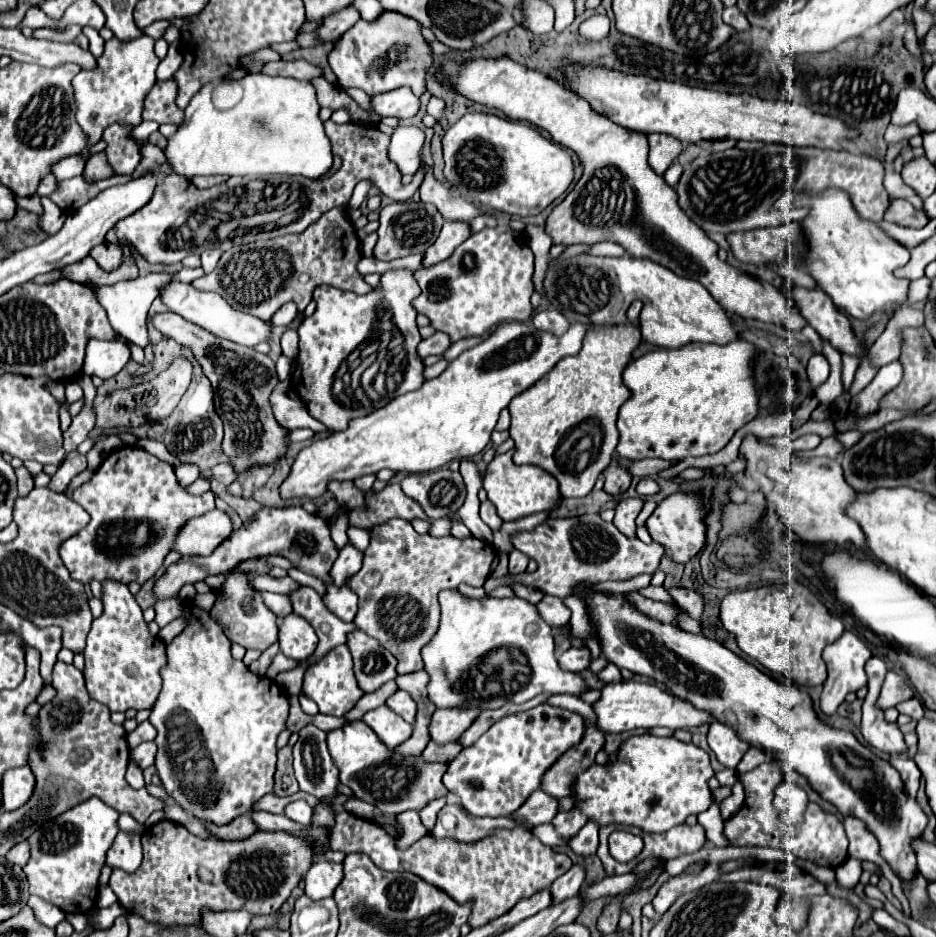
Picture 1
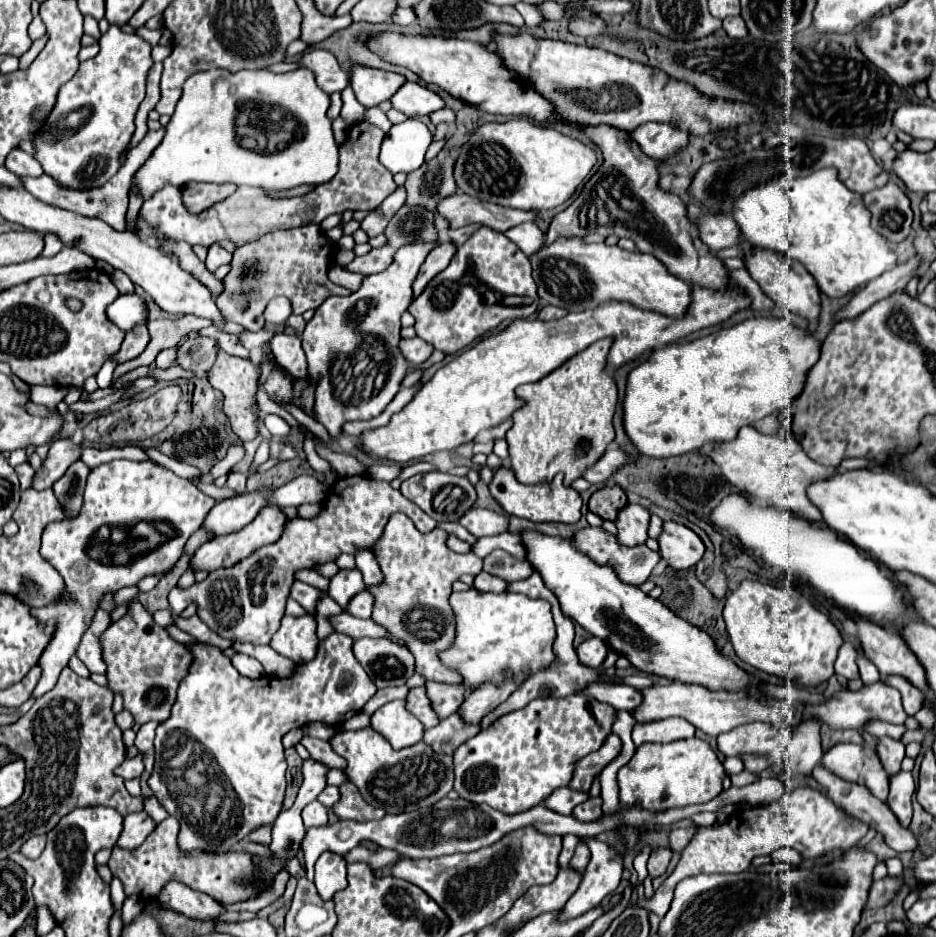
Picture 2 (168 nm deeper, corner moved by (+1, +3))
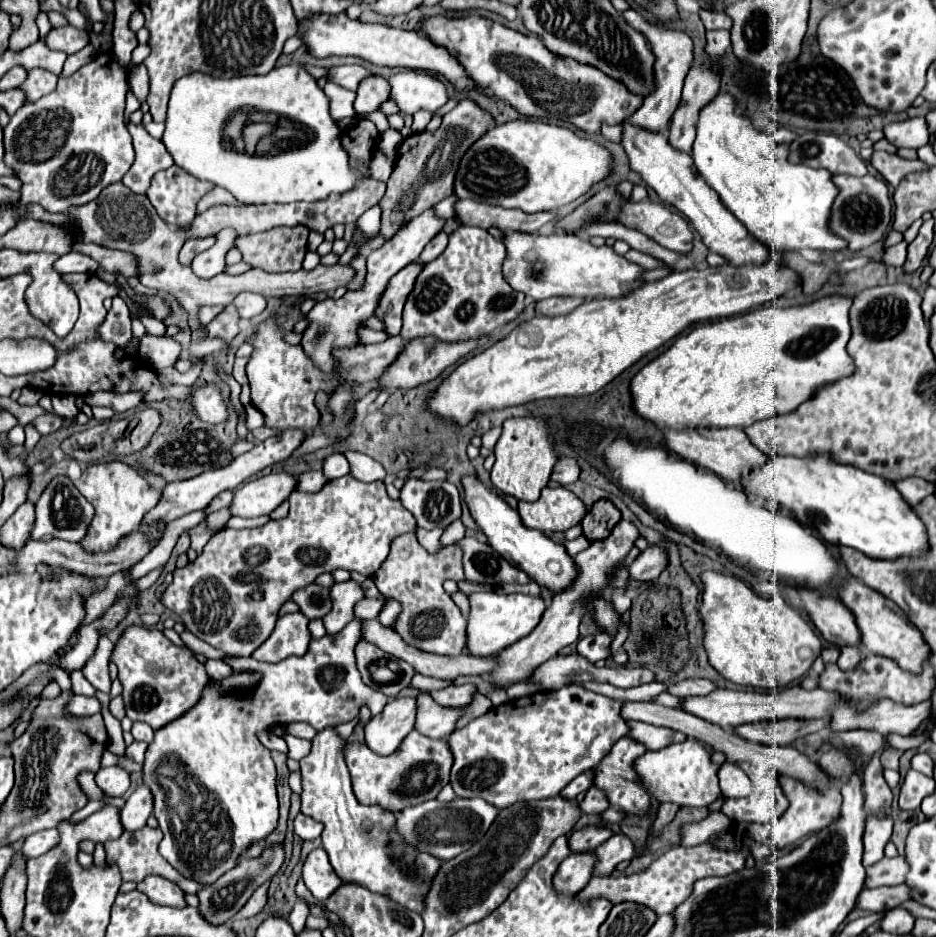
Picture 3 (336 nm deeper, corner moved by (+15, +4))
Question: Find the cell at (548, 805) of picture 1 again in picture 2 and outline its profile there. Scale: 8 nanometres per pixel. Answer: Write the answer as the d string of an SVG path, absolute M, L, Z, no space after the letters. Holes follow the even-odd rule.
M559 788L555 790L555 794L551 794L547 800L545 800L545 806L559 812L559 814L565 814L569 816L573 812L573 808L581 802L585 802L589 798L587 792L581 792L581 790L571 790L571 788Z

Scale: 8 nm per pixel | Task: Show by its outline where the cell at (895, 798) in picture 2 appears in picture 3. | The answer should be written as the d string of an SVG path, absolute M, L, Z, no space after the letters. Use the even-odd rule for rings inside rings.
M867 815L867 825L865 825L865 835L863 835L863 843L865 843L865 853L863 853L863 865L871 867L877 861L883 859L883 849L891 837L893 831L893 817L891 815Z

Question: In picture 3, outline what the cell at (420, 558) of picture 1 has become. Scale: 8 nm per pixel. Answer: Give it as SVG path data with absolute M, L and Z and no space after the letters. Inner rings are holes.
M405 533L391 541L391 551L373 575L373 581L383 595L401 603L401 613L397 615L393 629L403 641L425 653L455 657L465 645L465 619L461 609L443 591L443 581L461 581L463 577L461 549L457 549L457 545L443 547L439 553L431 555L419 545L413 533Z

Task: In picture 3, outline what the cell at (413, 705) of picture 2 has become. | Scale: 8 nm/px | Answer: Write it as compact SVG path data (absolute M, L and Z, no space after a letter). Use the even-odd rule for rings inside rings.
M427 693L417 695L417 715L415 729L431 739L445 739L453 733L455 721L459 719L457 709L445 709L437 705Z

